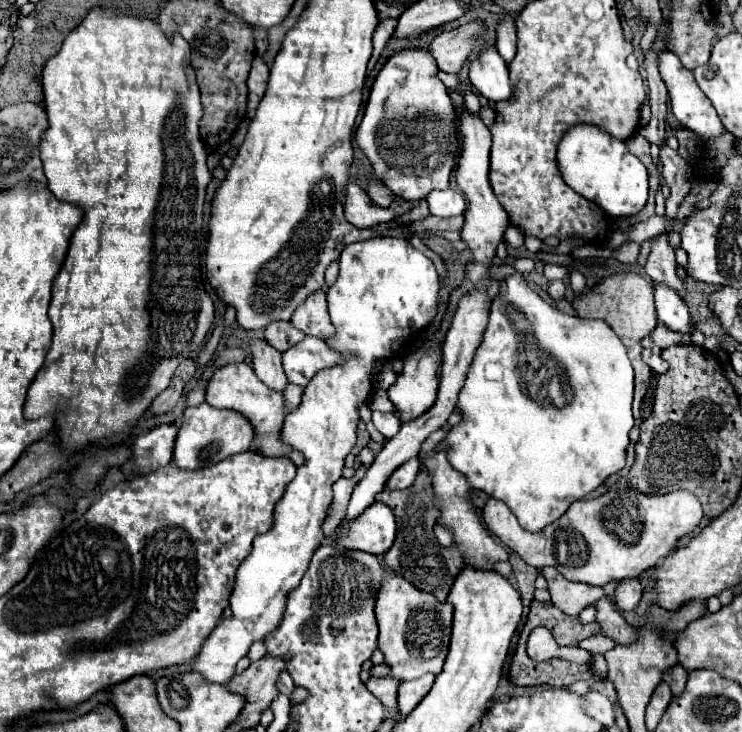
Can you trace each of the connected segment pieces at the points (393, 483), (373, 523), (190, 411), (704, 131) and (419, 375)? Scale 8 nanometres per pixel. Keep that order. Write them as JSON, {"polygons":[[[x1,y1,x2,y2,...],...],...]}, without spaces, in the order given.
{"polygons":[[[410,458,408,462,404,462,404,464,390,476,386,488,390,488,390,490,408,488,408,486,414,484,418,472,420,472,420,460,418,460,418,458]],[[374,502,354,522,344,520,340,530,340,546,364,550,378,556,388,552,396,538,396,522,392,516,392,508,388,508,384,502]],[[202,402,198,406,190,406,184,410,184,420,176,436,172,462,182,470,208,468,232,454,246,452,252,438,254,438,254,428,242,414,236,414,234,410,218,410]],[[670,50,662,52,660,54,660,76,668,88,668,94,670,94,670,108,676,116,676,120,684,126,684,128,690,128,692,132,704,136,704,138,714,138,714,136,720,136,724,132,724,126,714,110,714,106,710,104,710,100,704,96,704,92,700,92,692,72,688,68,682,66,680,58,676,54,672,54]],[[418,350,404,362,404,370,396,384,388,388,388,396,402,422,416,420,436,402,438,366,438,354,428,350]]]}

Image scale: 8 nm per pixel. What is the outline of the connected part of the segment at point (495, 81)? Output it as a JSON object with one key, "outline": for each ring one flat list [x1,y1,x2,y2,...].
{"outline":[[486,46,482,54,470,64,472,86,488,98,490,104,510,100,512,86,508,80,508,66,494,46]]}

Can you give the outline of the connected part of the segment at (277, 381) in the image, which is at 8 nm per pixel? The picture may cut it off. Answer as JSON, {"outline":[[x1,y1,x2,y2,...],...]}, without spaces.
{"outline":[[264,338,252,340,250,350,252,350,252,368,254,368,256,376,268,388,284,390,288,380,286,380,286,374,282,368,280,352,276,352,276,348,272,348]]}

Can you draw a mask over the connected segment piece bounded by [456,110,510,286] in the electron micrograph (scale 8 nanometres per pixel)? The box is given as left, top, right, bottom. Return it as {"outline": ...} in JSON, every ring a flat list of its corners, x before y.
{"outline":[[466,110,460,118,460,132,462,132,462,154,458,160,458,168,456,168,456,182,460,186,460,190,464,192,466,200,468,200,468,208,466,208,466,222,462,228,462,240,468,242,468,248,474,252,474,262,466,266,466,274,470,276,470,280,474,282,474,286,478,286,478,282,482,278,488,276,488,266,490,260,496,254,496,246,502,240,504,230,508,228,510,220,508,214,504,212,504,208,500,206,496,194,492,192,490,186,490,130,482,124,482,120,478,116,470,116]]}

